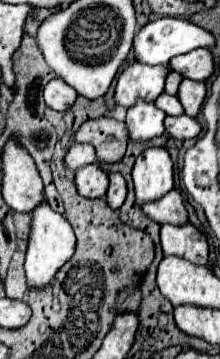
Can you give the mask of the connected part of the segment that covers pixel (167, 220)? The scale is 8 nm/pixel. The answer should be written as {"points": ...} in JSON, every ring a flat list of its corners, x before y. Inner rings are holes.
{"points":[[171,190,171,194,167,194,167,198,159,202,149,202,147,206,143,206,143,212,157,224,183,226,189,222,187,208,183,206,183,198,177,190]]}

